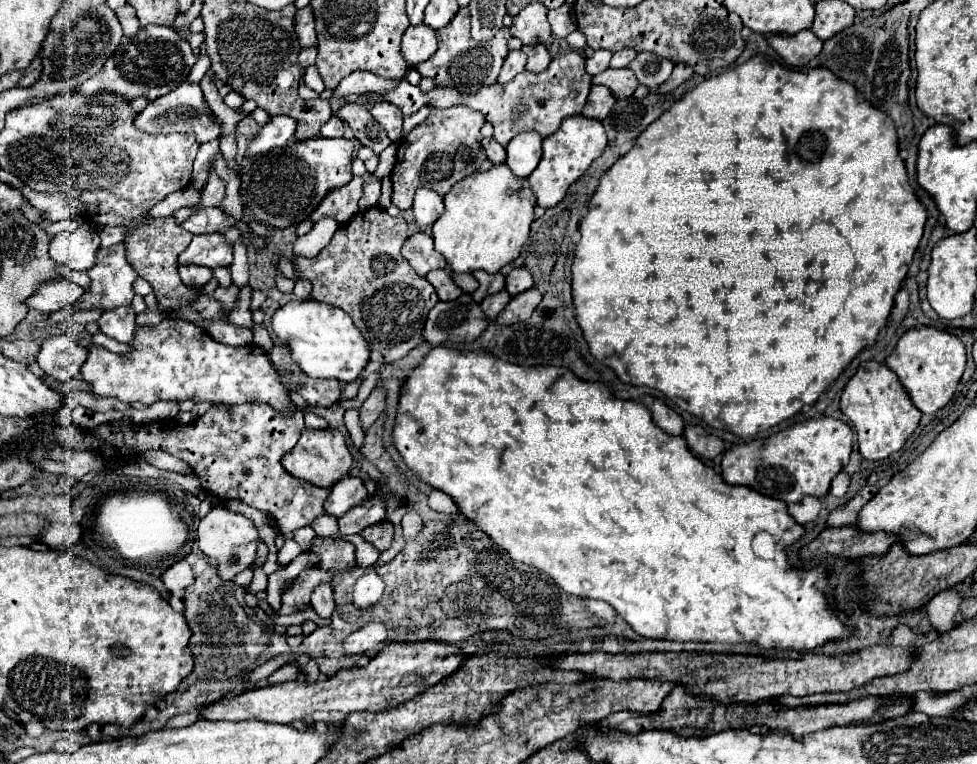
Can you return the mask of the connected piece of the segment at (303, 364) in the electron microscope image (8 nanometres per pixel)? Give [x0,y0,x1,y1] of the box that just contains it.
[272,300,370,382]

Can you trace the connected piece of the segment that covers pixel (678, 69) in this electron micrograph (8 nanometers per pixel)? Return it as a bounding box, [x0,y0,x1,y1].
[656,64,694,94]

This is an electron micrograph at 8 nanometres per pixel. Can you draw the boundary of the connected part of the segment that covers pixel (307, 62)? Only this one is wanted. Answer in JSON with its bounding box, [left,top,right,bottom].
[298,46,316,68]

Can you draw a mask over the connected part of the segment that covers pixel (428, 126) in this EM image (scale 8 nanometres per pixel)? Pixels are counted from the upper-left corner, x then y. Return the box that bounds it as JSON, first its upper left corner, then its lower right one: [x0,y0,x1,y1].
[390,106,486,210]

